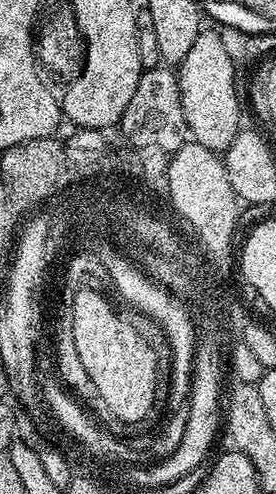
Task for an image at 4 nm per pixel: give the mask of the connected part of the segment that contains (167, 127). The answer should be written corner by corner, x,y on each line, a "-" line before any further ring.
159,65
141,70
138,85
130,96
130,105
122,113
118,127
124,134
124,143
129,148
143,148
145,152
168,151
174,153
189,142
186,113
182,113
182,93
179,74
171,66

